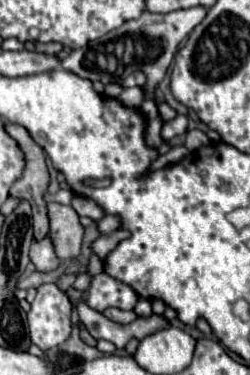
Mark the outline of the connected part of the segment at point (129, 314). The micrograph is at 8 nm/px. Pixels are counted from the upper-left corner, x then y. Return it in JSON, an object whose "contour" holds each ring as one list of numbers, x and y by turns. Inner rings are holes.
{"contour":[[116,307,106,309,104,315,106,315,110,321,116,321,116,323,132,323,132,321,138,317,134,311,122,311,122,309,116,309]]}

